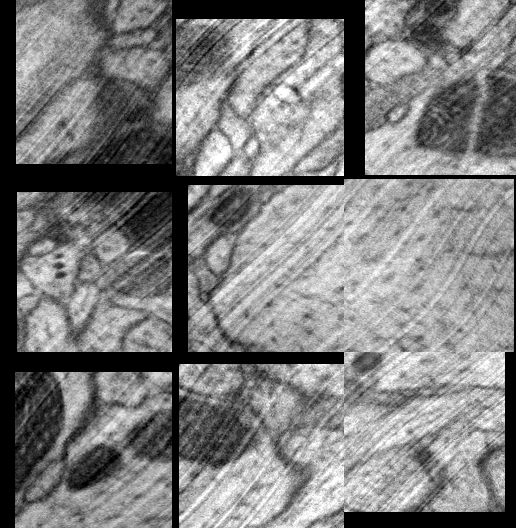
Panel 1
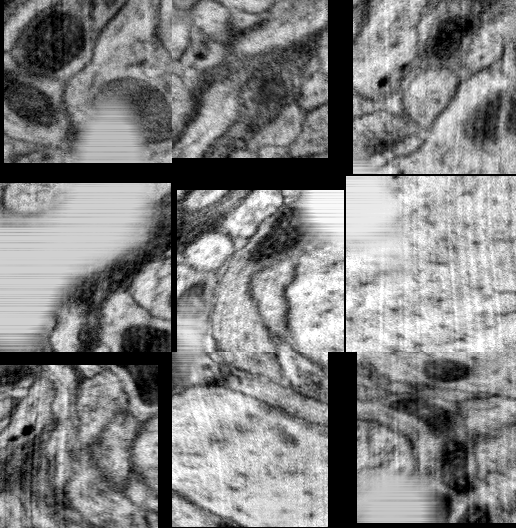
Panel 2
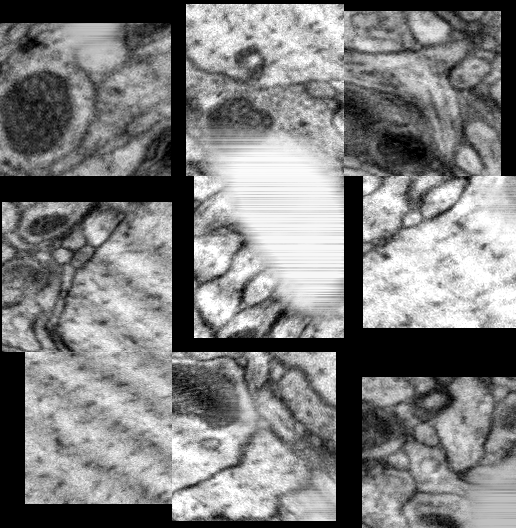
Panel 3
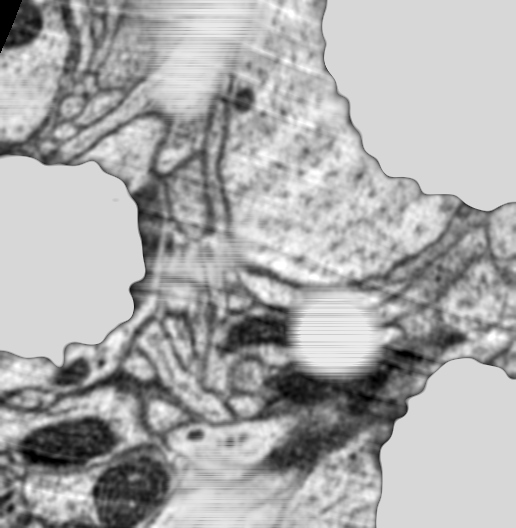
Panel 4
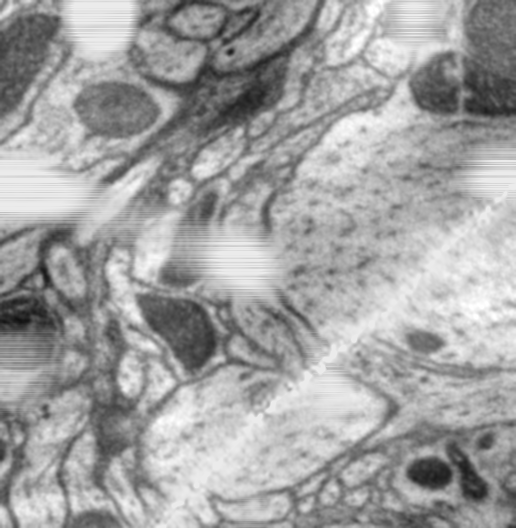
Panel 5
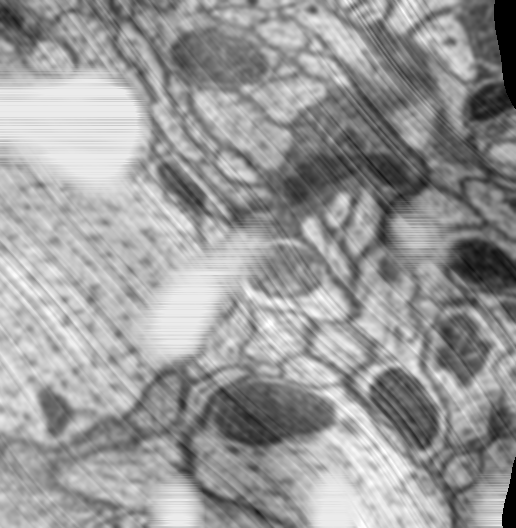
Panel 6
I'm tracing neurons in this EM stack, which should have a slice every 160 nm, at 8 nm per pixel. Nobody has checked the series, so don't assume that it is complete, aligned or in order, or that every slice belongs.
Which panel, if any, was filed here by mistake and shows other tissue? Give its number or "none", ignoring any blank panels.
none

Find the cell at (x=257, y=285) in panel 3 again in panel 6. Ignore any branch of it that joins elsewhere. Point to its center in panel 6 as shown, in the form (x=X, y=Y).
(x=236, y=168)

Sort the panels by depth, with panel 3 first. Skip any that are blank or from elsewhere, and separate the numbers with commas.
3, 6, 1, 4, 5, 2

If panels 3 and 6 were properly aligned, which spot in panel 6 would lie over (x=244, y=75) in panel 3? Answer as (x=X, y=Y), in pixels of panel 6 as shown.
(x=78, y=448)

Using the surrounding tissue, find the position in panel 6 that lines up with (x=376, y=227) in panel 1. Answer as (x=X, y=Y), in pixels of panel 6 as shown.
(x=11, y=218)

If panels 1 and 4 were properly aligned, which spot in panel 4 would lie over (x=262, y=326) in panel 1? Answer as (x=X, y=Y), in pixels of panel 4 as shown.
(x=236, y=236)

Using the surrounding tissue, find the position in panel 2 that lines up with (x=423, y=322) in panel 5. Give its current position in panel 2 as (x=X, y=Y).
(x=424, y=363)

